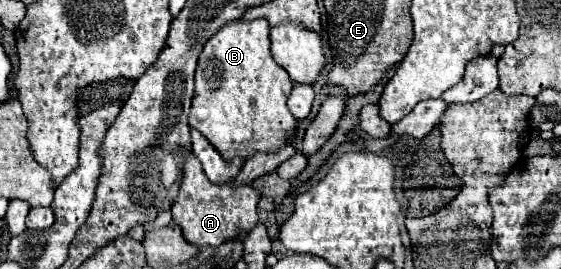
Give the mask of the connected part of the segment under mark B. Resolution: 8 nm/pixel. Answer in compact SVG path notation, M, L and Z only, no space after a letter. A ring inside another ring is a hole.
M266 18L232 20L208 38L198 58L190 126L200 130L226 160L234 154L246 160L256 152L278 150L298 122L286 106L292 80L274 62L268 32Z

